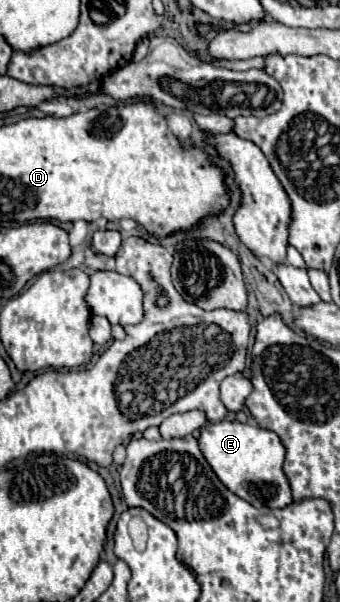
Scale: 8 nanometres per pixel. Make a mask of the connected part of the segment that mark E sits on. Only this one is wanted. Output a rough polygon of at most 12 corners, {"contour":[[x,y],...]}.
{"contour":[[236,420],[200,428],[220,482],[254,508],[286,508],[284,446]]}

